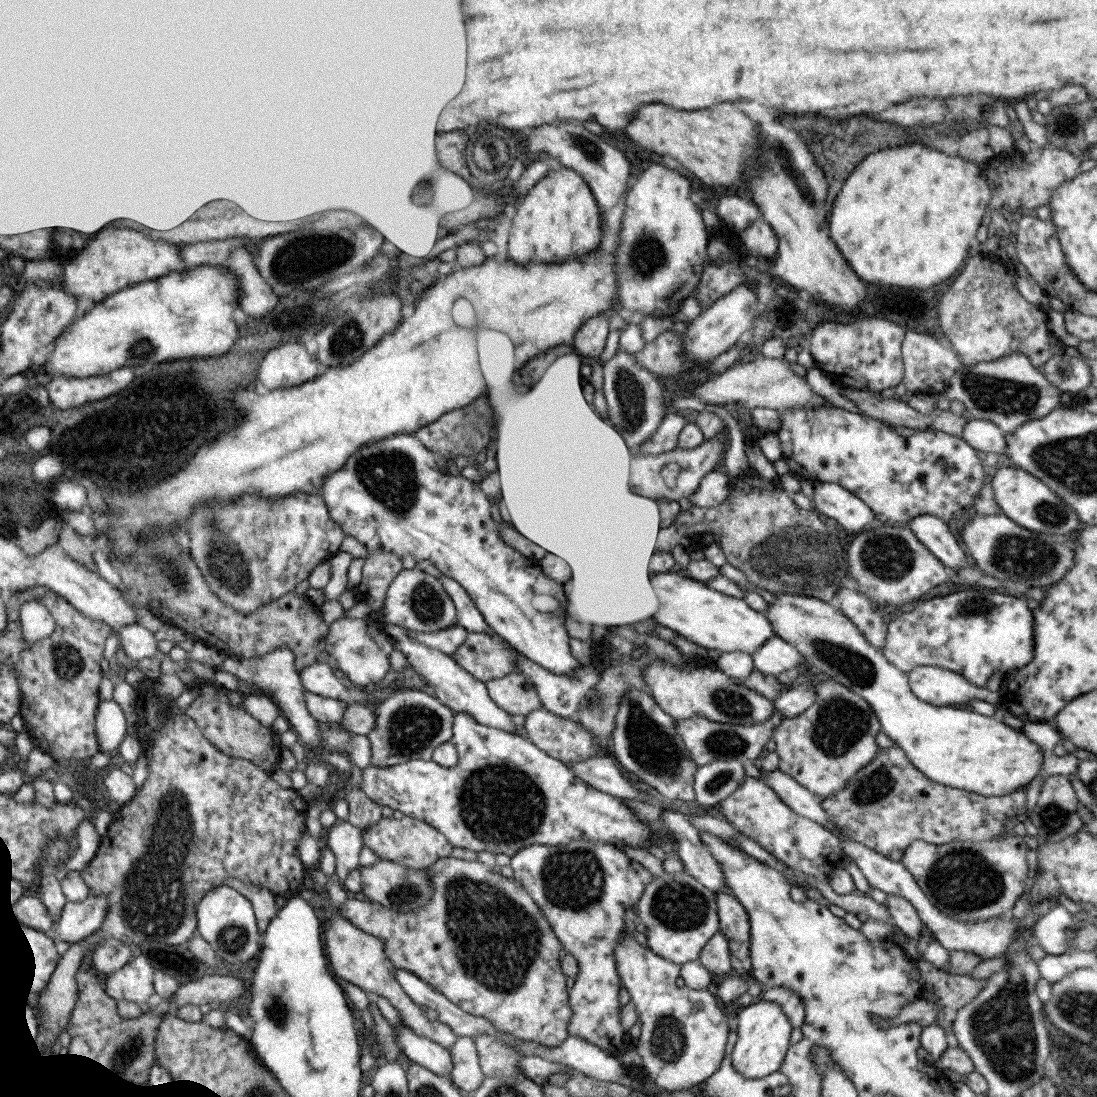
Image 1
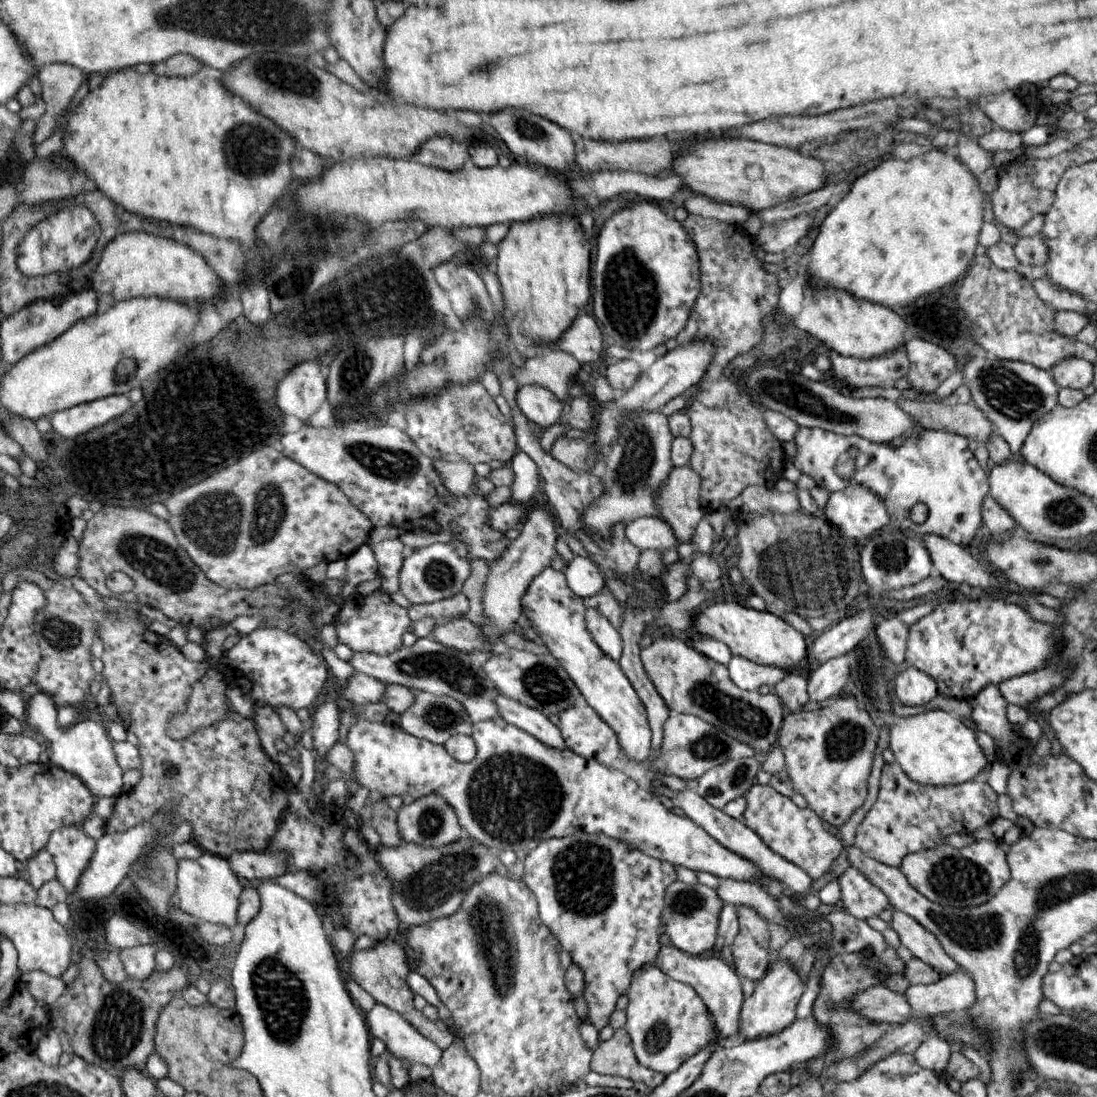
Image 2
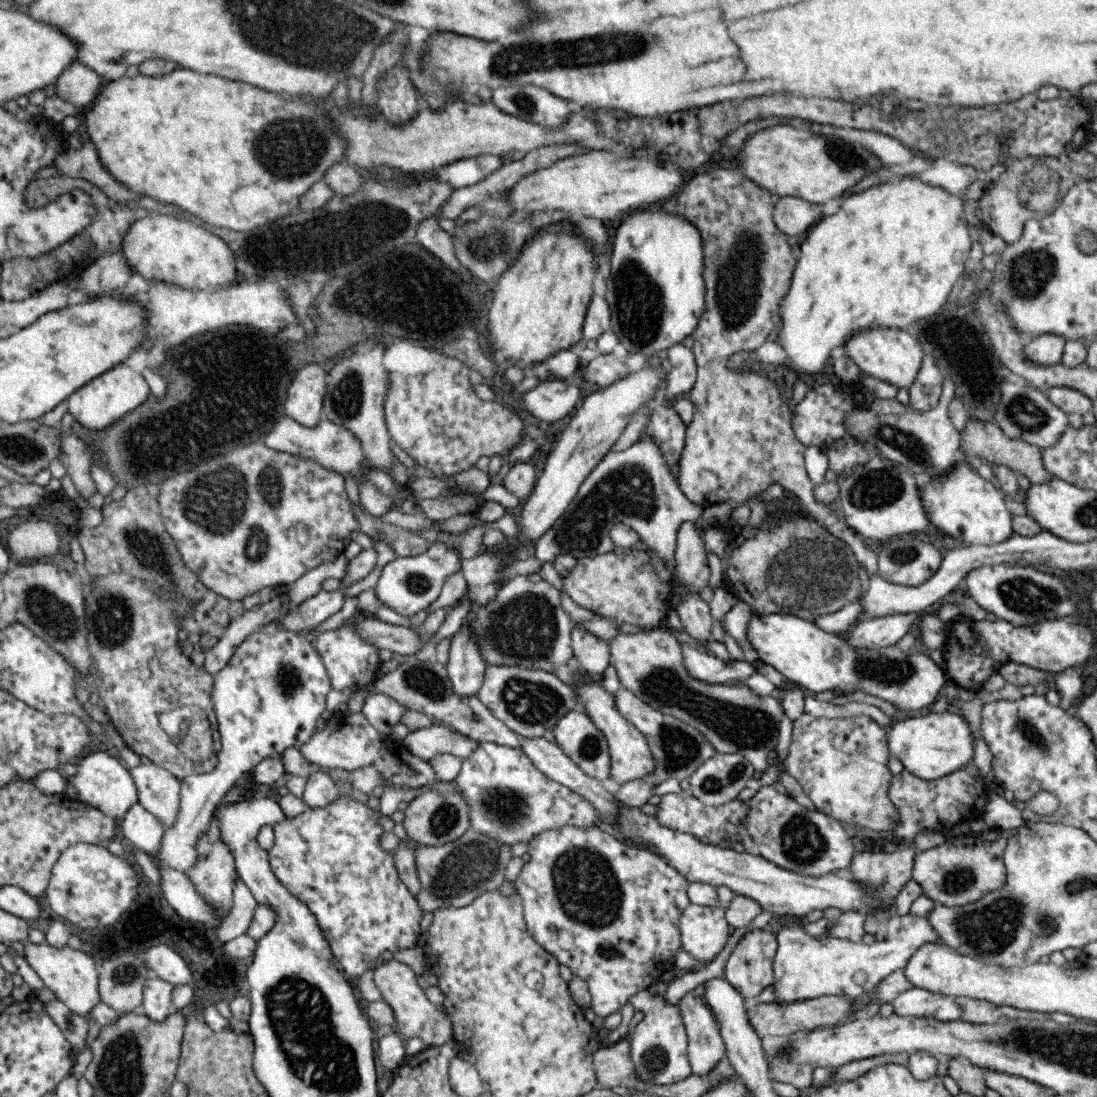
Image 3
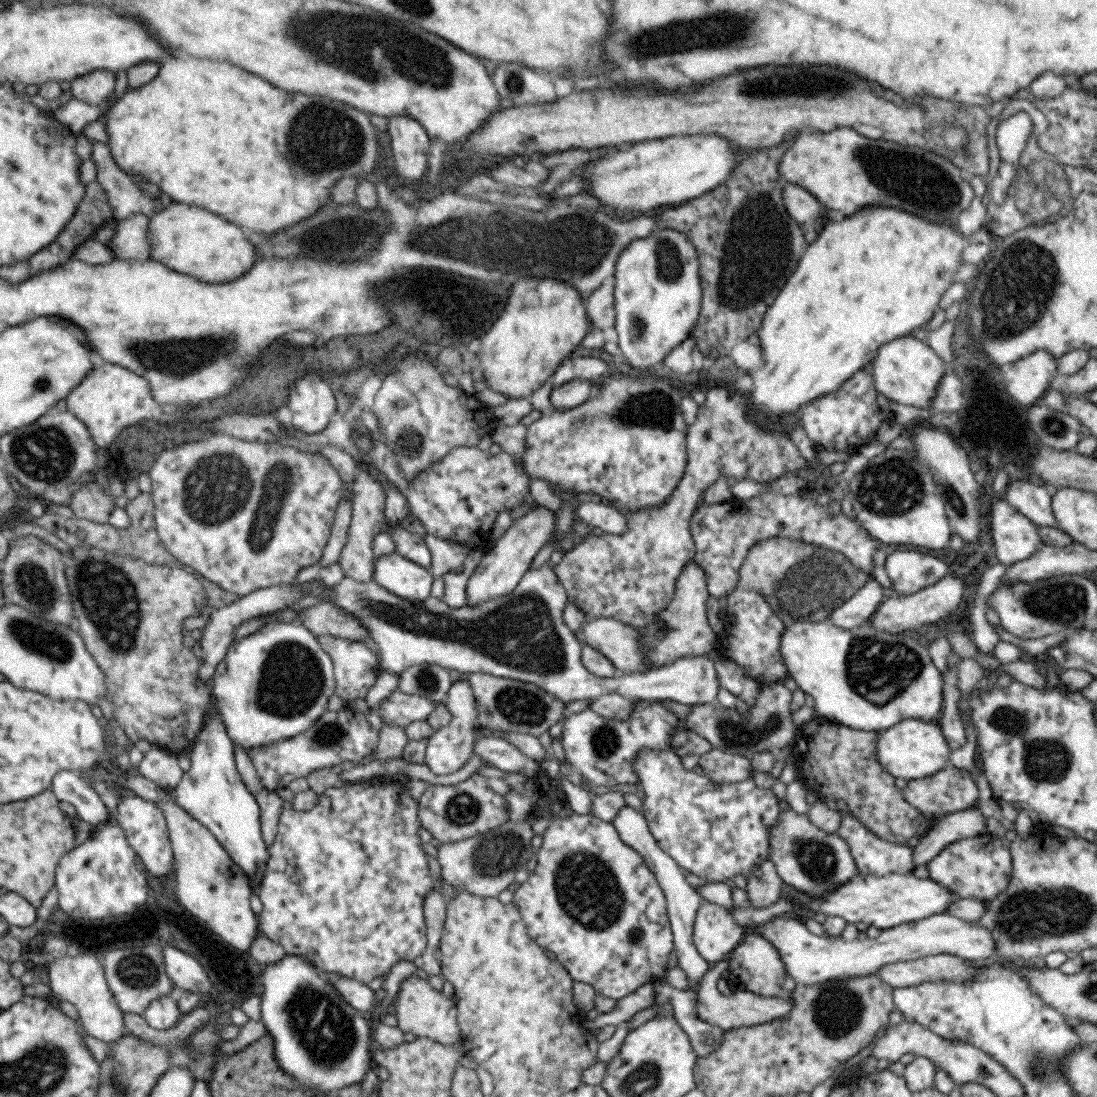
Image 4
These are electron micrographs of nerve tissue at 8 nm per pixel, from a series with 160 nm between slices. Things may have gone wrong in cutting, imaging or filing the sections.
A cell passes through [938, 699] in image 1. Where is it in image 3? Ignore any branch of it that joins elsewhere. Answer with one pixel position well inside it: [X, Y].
[802, 653]

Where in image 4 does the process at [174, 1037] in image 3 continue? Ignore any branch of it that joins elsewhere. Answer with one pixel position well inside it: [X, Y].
[128, 1075]

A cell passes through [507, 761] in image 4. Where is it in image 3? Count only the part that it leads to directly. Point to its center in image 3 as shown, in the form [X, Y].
[425, 744]

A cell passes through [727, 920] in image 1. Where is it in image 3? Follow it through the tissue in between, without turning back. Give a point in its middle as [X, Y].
[749, 971]

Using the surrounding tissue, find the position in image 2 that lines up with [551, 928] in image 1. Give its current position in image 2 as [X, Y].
[553, 927]

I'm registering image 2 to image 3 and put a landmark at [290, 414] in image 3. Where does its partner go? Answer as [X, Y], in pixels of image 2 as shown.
[296, 422]

